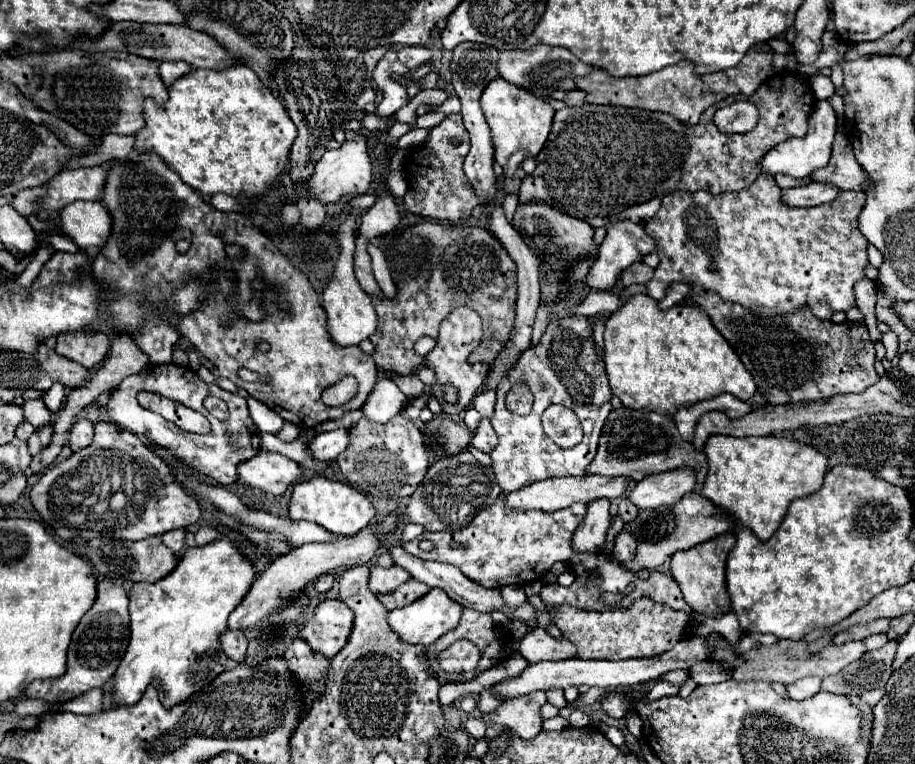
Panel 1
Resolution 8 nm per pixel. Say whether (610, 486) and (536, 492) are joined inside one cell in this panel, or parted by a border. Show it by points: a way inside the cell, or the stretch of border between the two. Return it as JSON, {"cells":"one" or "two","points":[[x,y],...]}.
{"cells":"one","points":[[596,490]]}

